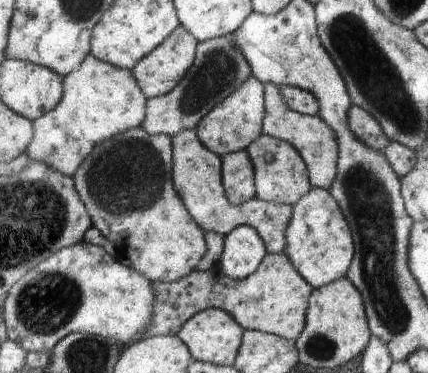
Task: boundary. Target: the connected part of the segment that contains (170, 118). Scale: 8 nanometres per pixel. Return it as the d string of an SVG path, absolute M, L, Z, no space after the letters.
M233 35L199 42L194 66L187 72L186 77L178 83L178 86L173 91L151 98L147 102L146 119L142 123L142 128L151 135L167 134L172 138L182 131L195 130L211 110L214 110L220 103L223 103L228 95L237 91L238 87L241 87L251 76L253 76L253 72L251 71L250 63L244 52L234 43Z

